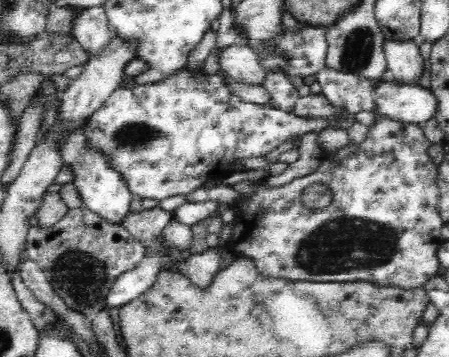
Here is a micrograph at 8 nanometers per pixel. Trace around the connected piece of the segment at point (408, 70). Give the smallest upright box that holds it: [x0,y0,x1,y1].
[385,40,427,86]

